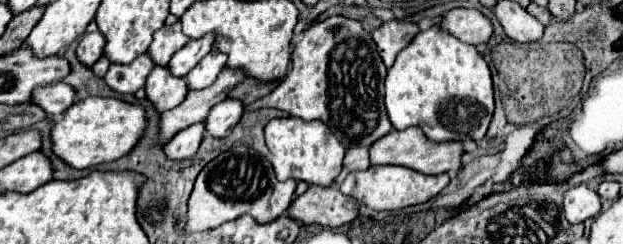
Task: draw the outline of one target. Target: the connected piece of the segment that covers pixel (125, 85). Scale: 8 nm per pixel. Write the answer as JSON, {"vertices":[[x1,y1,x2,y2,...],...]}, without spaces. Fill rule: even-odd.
{"vertices":[[145,54,145,56,137,56,137,60,133,60,133,64,109,66,103,80,117,94,135,94,139,88,145,86,147,74,151,70,153,70,153,62,149,60,149,54]]}

